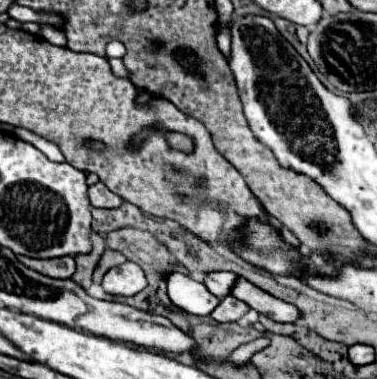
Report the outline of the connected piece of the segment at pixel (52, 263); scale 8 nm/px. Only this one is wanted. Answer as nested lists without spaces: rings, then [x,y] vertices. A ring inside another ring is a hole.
[[[18,256],[18,260],[44,274],[44,276],[50,276],[50,278],[70,278],[76,270],[76,264],[74,264],[74,258],[70,256],[64,256],[64,258],[52,258],[52,260],[36,260],[36,258],[28,258],[28,256]]]

